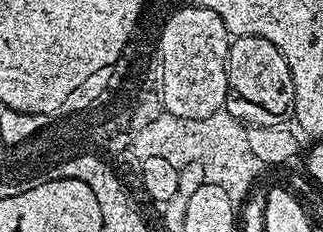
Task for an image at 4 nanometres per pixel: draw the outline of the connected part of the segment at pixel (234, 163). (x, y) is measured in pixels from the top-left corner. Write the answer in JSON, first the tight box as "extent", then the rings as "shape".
{"extent":[134,108,261,204],"shape":[[[226,108],[213,112],[201,120],[189,120],[164,112],[157,120],[134,131],[136,159],[161,156],[169,164],[180,167],[185,164],[201,164],[208,182],[225,188],[225,196],[236,204],[242,203],[256,185],[261,163],[253,152],[247,135],[248,127],[234,118]]]}

